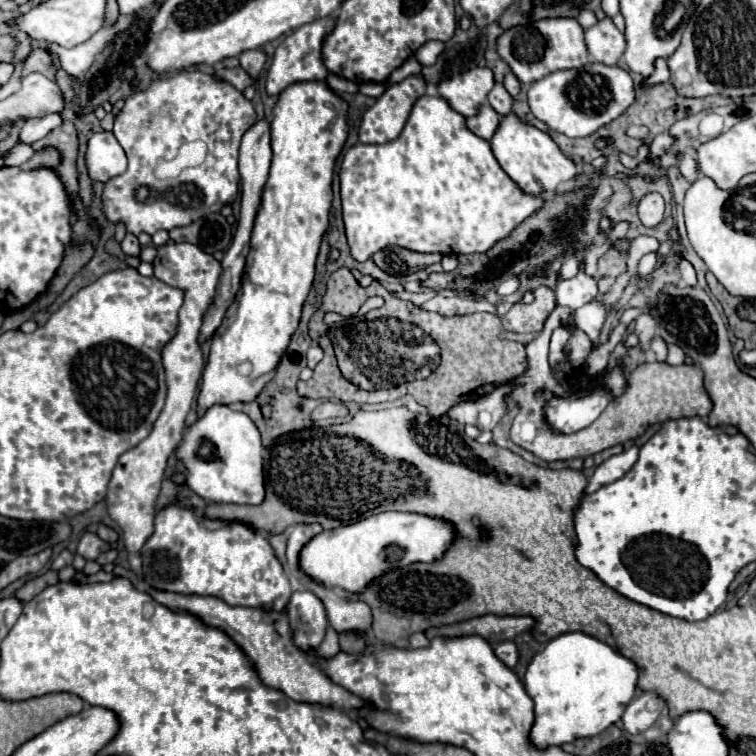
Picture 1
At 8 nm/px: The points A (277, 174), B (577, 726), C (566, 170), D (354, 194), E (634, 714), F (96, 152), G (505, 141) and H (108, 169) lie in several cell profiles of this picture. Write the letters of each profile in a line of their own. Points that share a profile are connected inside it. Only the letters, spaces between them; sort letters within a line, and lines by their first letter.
A
B
C G
D
E
F H

